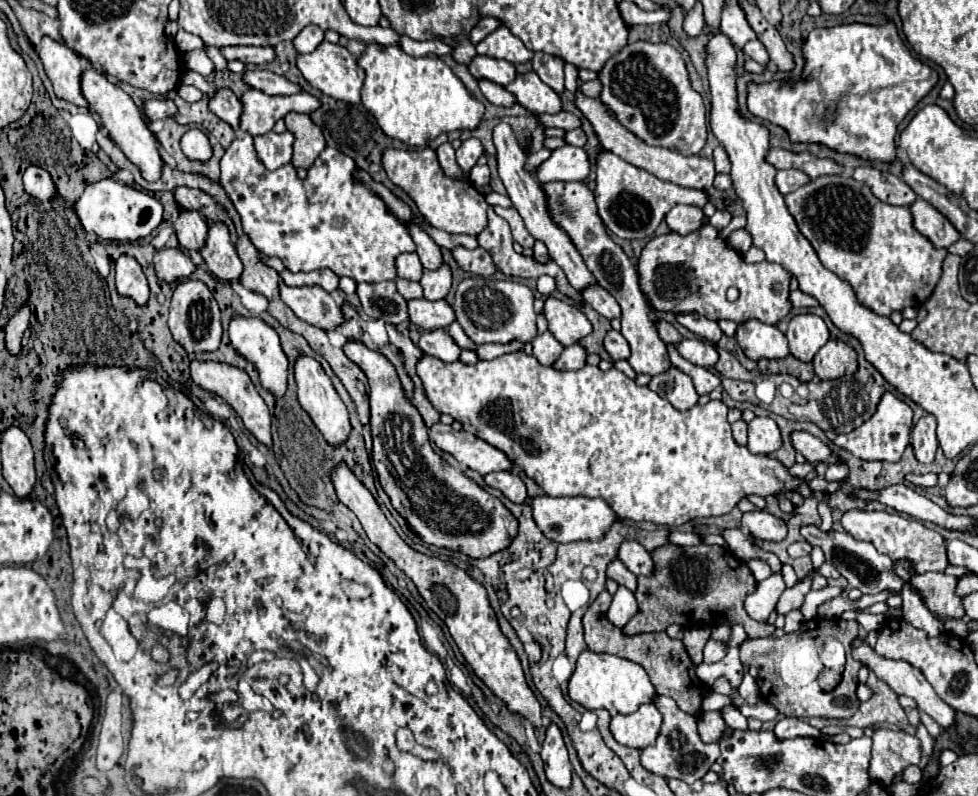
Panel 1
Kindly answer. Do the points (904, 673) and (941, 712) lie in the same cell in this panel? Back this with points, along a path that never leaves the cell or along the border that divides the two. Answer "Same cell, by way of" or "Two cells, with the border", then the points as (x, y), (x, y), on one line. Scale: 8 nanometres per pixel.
Same cell, by way of (922, 695)

